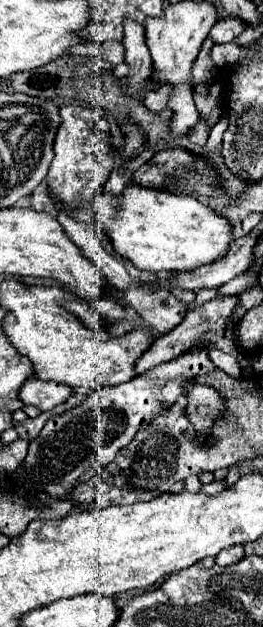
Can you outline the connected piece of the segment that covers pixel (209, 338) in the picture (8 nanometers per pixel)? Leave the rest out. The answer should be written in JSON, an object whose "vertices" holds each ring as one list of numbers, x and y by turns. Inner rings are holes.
{"vertices":[[229,295,229,297,211,299,211,301,207,301,205,305,187,311,187,315,185,315,185,319,181,321,181,325,177,325,171,333,167,333,167,335,163,335,163,337,155,339,155,341,151,343,149,351,145,351,143,357,137,361,137,365,135,365,135,375,143,375,145,371,157,367,159,363,171,361,171,359,179,357,181,353,187,353,187,351,191,351,191,349,195,349,195,347,197,347,197,349,201,349,201,347,205,347,205,349,213,347,213,349,219,349,219,351,223,351,223,353,237,355,237,353,239,353,237,343,235,343,233,339,225,339,225,337,223,337,225,327,227,327,227,321,229,321,229,315,231,315,231,311,233,311,235,307,237,307,237,297]]}

